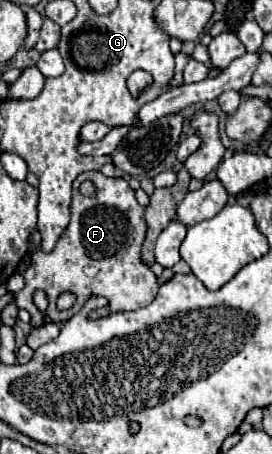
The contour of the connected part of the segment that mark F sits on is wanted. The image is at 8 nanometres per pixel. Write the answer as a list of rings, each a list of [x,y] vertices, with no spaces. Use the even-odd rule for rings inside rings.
[[[98,171],[80,173],[74,181],[72,195],[72,219],[62,237],[56,243],[56,249],[50,255],[36,251],[32,255],[32,263],[24,273],[24,289],[16,295],[16,303],[20,309],[26,309],[32,315],[30,325],[40,327],[46,325],[46,317],[54,325],[64,325],[74,313],[82,309],[90,295],[104,295],[109,303],[106,307],[92,312],[91,320],[107,317],[120,311],[136,311],[150,301],[154,301],[158,293],[158,279],[150,271],[148,265],[140,259],[140,247],[146,235],[146,219],[144,207],[138,205],[134,191],[122,177],[104,177]],[[84,181],[92,181],[96,185],[96,195],[86,197],[80,193],[80,185]],[[36,289],[44,289],[50,305],[46,313],[40,313],[32,303],[32,293]],[[62,293],[76,295],[76,303],[66,309],[56,309],[56,299]]]

